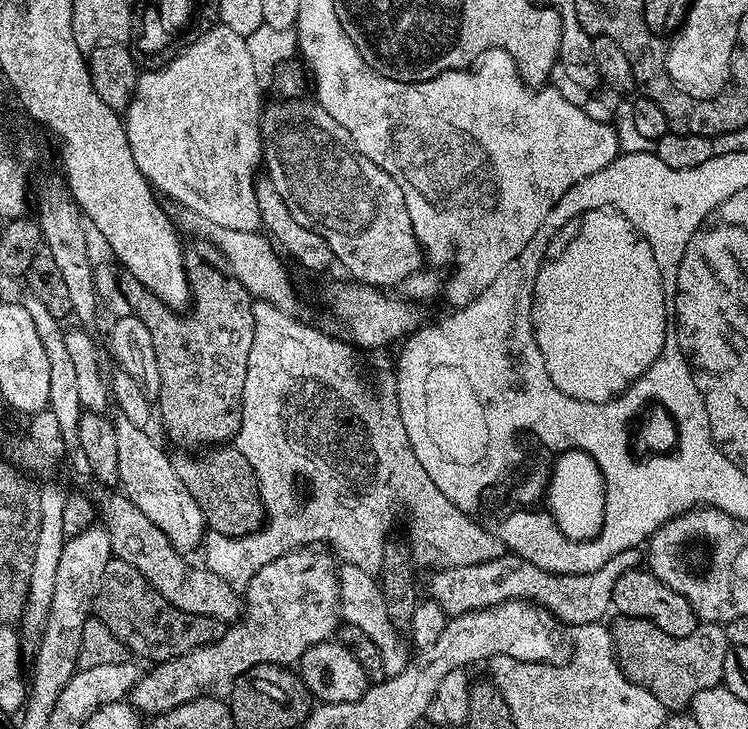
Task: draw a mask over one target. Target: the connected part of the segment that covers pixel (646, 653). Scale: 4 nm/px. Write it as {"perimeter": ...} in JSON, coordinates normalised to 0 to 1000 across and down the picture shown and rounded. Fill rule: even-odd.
{"perimeter":[[[825,844],[824,852],[817,852],[816,866],[818,870],[818,890],[824,894],[824,905],[829,909],[829,916],[834,920],[834,929],[842,936],[848,936],[853,941],[858,941],[864,947],[869,947],[869,952],[874,952],[874,957],[880,957],[880,963],[885,963],[885,968],[890,974],[914,974],[924,967],[928,952],[933,952],[939,947],[945,944],[959,942],[967,934],[968,930],[968,915],[971,914],[971,897],[976,888],[971,870],[968,868],[967,860],[957,853],[936,853],[932,855],[928,870],[917,870],[916,872],[897,872],[890,870],[885,864],[880,864],[880,859],[874,859],[874,853],[868,850],[860,850],[858,848],[848,848],[846,845],[832,845]]]}

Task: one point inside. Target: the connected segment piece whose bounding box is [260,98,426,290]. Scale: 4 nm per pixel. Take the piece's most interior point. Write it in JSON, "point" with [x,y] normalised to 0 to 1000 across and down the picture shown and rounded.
{"point":[429,243]}

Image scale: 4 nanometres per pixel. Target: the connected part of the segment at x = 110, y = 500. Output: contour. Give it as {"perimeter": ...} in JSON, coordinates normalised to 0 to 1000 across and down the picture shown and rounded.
{"perimeter":[[[155,675],[140,683],[136,708],[136,722],[147,733],[151,764],[184,781],[198,796],[198,801],[211,809],[221,827],[250,841],[286,846],[301,856],[314,855],[321,848],[325,841],[325,822],[320,811],[275,776],[251,776],[245,759],[234,753],[223,734],[198,713],[164,676]]]}

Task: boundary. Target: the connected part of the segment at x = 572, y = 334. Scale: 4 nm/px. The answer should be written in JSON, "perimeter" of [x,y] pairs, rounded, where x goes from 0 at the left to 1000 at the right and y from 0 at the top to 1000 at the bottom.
{"perimeter":[[[791,287],[777,296],[770,296],[738,324],[731,337],[725,365],[721,366],[719,379],[715,383],[715,392],[711,395],[710,439],[711,451],[715,453],[715,466],[719,469],[721,480],[725,481],[731,512],[753,539],[775,550],[791,550],[795,554],[807,553],[828,543],[878,494],[890,466],[893,432],[888,392],[873,340],[834,295],[828,295],[817,287]]]}

